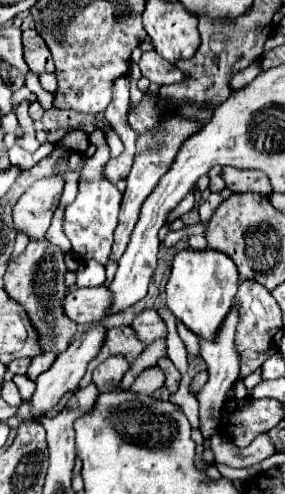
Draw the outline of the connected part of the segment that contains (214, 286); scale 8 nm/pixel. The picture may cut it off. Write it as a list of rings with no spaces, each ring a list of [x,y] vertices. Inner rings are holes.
[[[213,249],[205,251],[181,251],[175,255],[171,277],[165,287],[165,301],[169,311],[187,325],[189,331],[193,331],[197,337],[215,341],[221,323],[229,315],[235,295],[239,287],[239,275],[235,269],[235,263],[225,253],[215,253]]]

